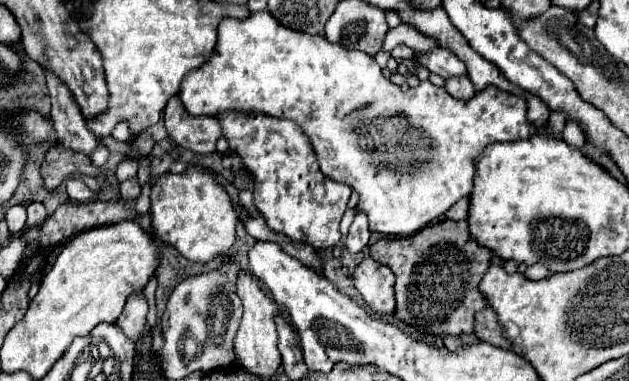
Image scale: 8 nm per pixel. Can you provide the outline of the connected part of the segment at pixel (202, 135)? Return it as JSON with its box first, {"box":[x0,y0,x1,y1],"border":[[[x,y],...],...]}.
{"box":[164,96,222,154],"border":[[[178,96],[170,98],[170,102],[164,108],[164,124],[168,138],[172,138],[178,146],[198,154],[214,152],[216,140],[222,136],[218,118],[214,116],[194,118],[186,114]]]}

